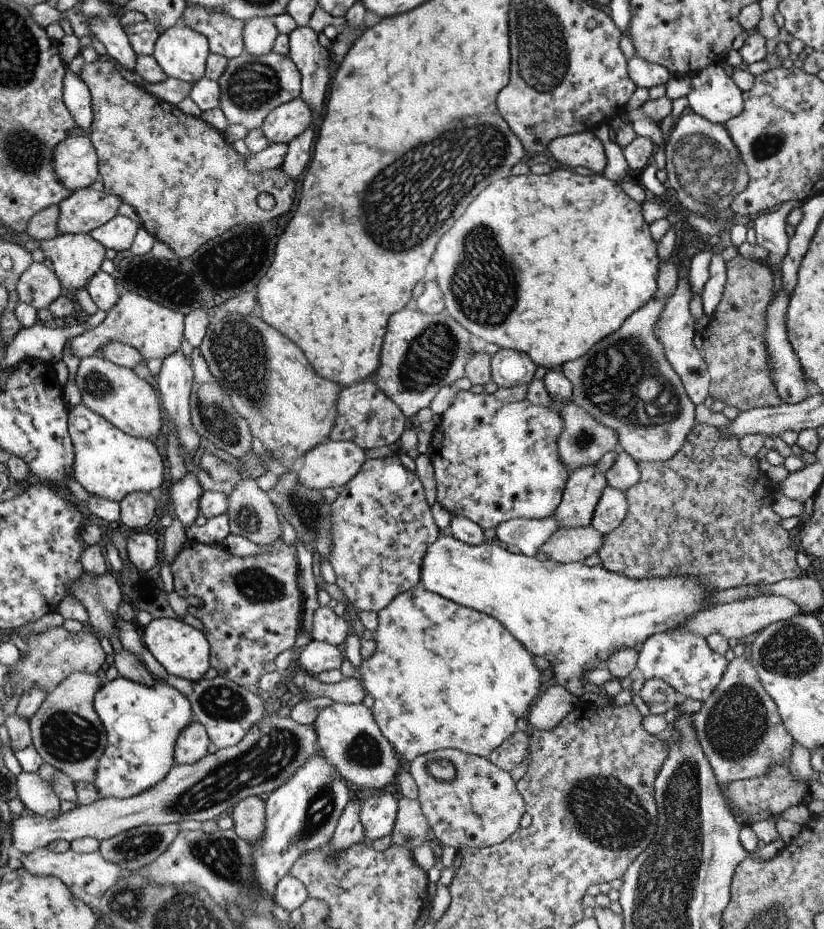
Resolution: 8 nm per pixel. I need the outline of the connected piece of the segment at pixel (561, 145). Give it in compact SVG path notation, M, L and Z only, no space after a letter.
M583 131L555 137L546 146L545 152L559 164L569 168L587 168L591 172L600 173L605 166L604 148L592 131Z

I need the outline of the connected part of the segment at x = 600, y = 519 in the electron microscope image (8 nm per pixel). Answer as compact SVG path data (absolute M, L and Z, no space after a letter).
M605 485L596 502L590 526L602 535L615 530L623 520L627 507L624 493Z

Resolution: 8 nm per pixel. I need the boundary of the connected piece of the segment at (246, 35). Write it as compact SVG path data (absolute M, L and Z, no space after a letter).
M255 17L244 22L242 28L243 50L258 57L272 51L277 29L271 17Z

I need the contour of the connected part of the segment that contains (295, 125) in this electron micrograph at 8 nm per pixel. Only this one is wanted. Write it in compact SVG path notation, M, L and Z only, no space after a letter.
M301 99L276 106L260 124L260 132L268 143L287 144L308 127L311 122L309 107Z

